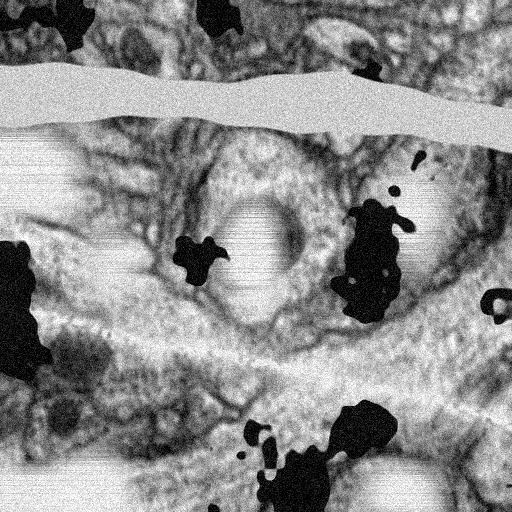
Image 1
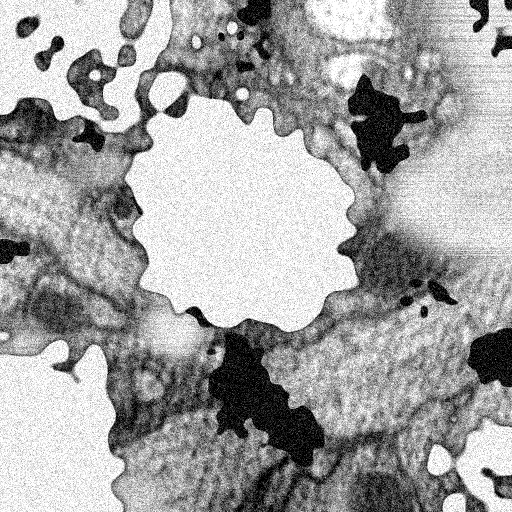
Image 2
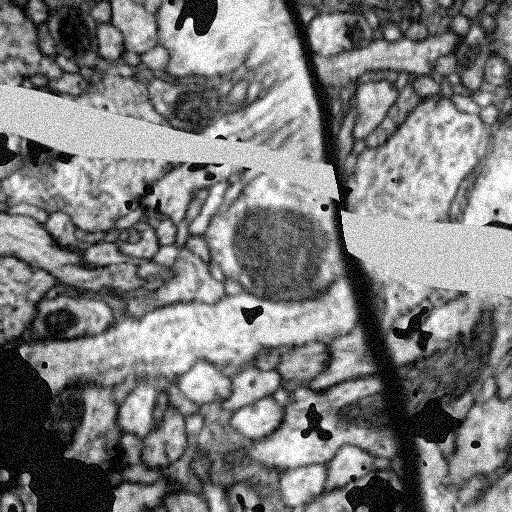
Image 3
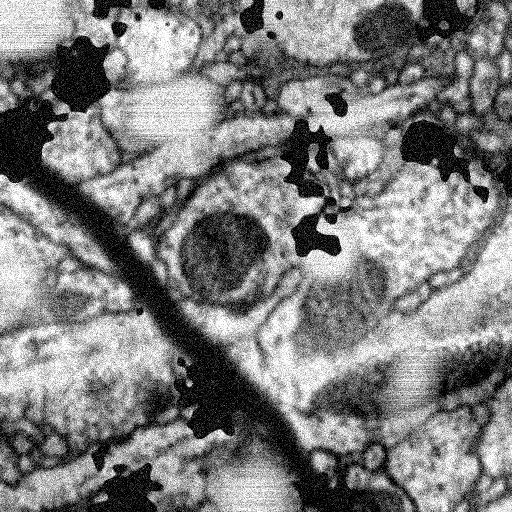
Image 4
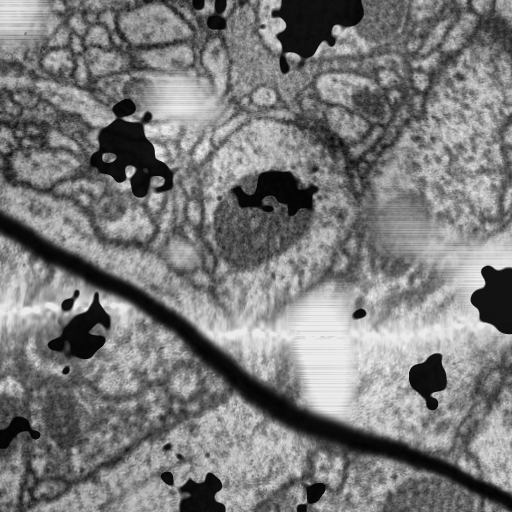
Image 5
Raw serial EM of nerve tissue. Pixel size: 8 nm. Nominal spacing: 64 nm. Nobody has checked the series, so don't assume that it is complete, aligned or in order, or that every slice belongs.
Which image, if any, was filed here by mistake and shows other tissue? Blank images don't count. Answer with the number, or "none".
none

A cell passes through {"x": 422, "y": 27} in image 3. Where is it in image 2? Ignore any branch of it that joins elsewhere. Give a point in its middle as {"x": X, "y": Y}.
{"x": 429, "y": 62}

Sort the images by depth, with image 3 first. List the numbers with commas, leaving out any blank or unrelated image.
3, 4, 2, 1, 5

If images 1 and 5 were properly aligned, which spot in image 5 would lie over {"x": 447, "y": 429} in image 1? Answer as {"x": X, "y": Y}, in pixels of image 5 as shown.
{"x": 446, "y": 418}

